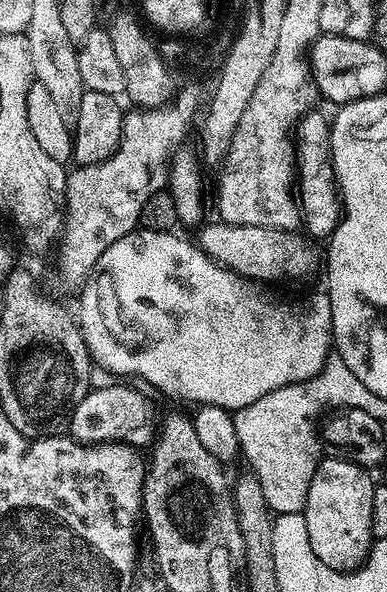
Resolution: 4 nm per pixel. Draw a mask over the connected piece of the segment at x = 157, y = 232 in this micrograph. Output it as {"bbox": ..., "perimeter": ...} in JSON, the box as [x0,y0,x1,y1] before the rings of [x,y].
{"bbox":[77,227,333,411],"perimeter":[[[139,227],[134,233],[117,239],[117,243],[110,245],[101,255],[101,259],[97,259],[90,277],[87,278],[81,289],[83,294],[79,297],[77,320],[79,330],[83,332],[87,350],[91,352],[91,360],[98,368],[100,365],[101,368],[116,373],[119,376],[116,378],[119,379],[140,377],[141,380],[148,381],[153,388],[160,389],[165,396],[176,397],[179,401],[195,401],[196,406],[216,405],[232,411],[244,409],[249,403],[261,399],[261,395],[265,395],[277,387],[285,387],[298,381],[308,381],[322,369],[333,345],[331,304],[329,303],[329,295],[325,291],[313,294],[311,306],[308,309],[302,309],[301,306],[294,305],[291,301],[282,301],[281,298],[274,297],[267,290],[270,288],[264,287],[260,282],[249,277],[240,277],[232,269],[219,265],[208,253],[204,253],[194,240],[186,241],[185,238],[178,237],[177,234],[178,232],[175,231],[164,232],[161,229],[147,230]]]}

